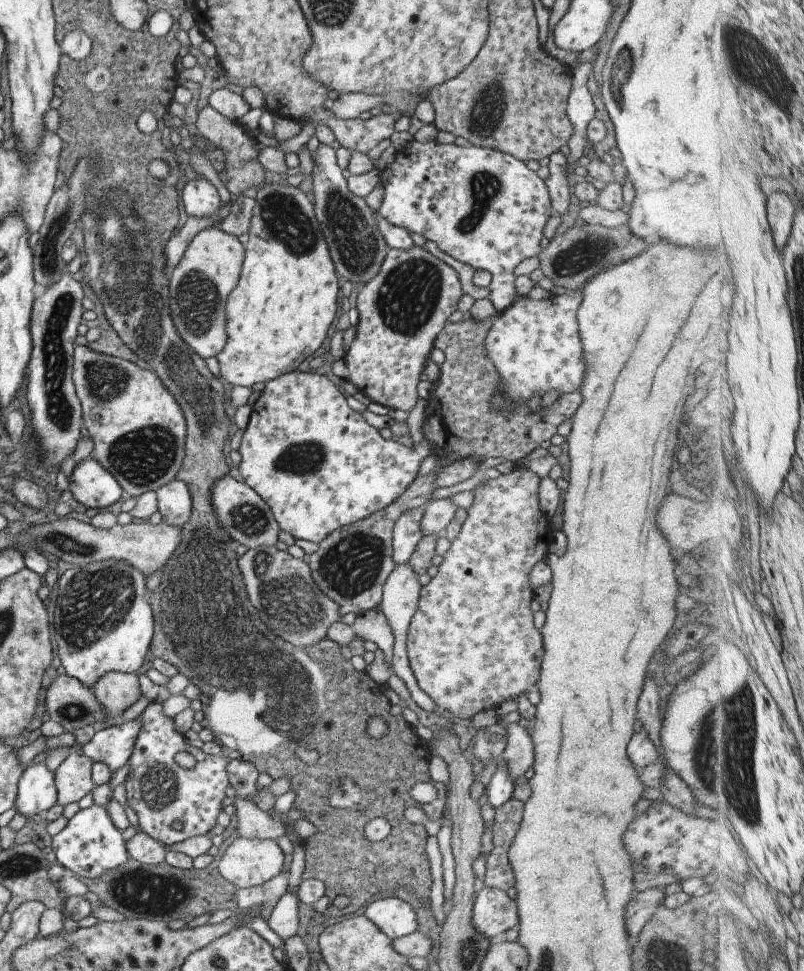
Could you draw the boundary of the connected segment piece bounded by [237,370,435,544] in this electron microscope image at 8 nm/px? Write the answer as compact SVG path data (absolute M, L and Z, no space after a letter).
M293 370L278 376L277 378L268 380L265 383L264 388L261 390L259 397L250 406L250 414L246 427L243 430L240 445L238 447L238 453L241 456L241 461L238 464L239 474L243 478L243 484L249 486L255 491L255 494L263 500L263 502L269 507L272 512L273 518L277 523L278 529L288 534L291 534L294 539L301 538L303 540L309 540L320 543L330 532L343 528L348 524L357 522L357 520L363 520L366 516L369 516L375 511L387 508L395 498L399 498L407 486L417 478L417 472L420 463L424 458L428 456L434 456L433 444L425 438L419 442L417 446L406 447L403 444L399 444L395 440L383 439L379 432L371 427L365 419L361 416L361 413L353 411L346 402L341 392L333 385L327 377L317 375L315 373L301 372L299 370Z

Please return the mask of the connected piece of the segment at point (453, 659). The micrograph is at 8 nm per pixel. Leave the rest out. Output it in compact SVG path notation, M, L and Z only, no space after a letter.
M513 468L508 474L501 474L495 479L485 478L485 482L474 488L473 502L466 509L467 516L465 522L461 525L457 536L450 540L450 546L441 556L441 562L437 566L435 576L430 578L429 582L419 589L419 596L416 602L416 610L409 620L408 631L406 634L406 654L409 662L409 668L415 678L415 682L421 692L425 692L435 706L440 710L451 712L453 718L457 716L459 720L471 719L477 712L483 710L495 709L498 704L505 700L516 700L520 694L527 692L535 687L537 678L539 678L539 668L543 656L542 636L540 630L533 625L532 612L529 608L532 600L533 589L529 584L529 571L537 562L545 561L549 557L547 550L548 544L552 540L553 528L550 518L546 517L539 508L538 483L539 476L523 468Z

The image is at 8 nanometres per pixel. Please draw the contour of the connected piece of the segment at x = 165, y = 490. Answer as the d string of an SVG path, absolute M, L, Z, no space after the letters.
M173 478L171 482L163 484L161 488L154 491L156 494L156 510L161 515L161 521L171 526L183 526L191 516L191 498L187 486L181 480Z

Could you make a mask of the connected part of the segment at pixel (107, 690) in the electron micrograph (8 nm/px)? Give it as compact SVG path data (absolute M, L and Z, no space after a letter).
M104 672L93 684L92 693L101 704L103 720L99 727L109 728L121 722L125 708L131 708L140 697L138 678L135 673Z

